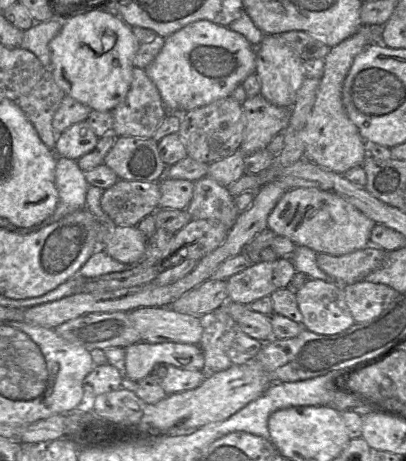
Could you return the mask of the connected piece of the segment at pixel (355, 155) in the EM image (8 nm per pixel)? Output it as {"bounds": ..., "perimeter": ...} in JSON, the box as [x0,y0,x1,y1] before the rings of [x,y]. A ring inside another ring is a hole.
{"bounds":[301,26,381,174],"perimeter":[[[362,26],[349,38],[330,48],[324,58],[325,68],[316,93],[316,100],[306,126],[301,132],[305,158],[325,169],[344,174],[361,166],[368,154],[368,143],[361,137],[357,126],[350,120],[342,101],[343,84],[354,58],[372,43],[380,43],[381,27]]]}

